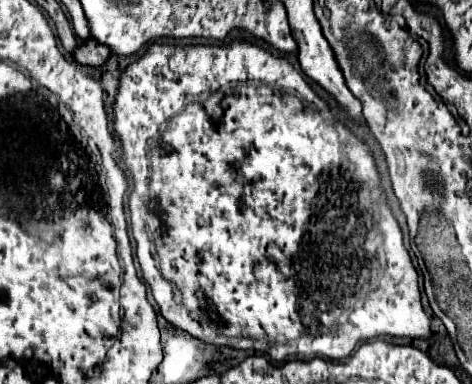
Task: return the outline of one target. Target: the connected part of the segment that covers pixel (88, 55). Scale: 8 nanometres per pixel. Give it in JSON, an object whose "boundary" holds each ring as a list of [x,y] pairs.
{"boundary":[[[89,40],[87,44],[79,46],[73,54],[73,58],[83,64],[83,66],[91,66],[91,68],[101,68],[103,64],[107,64],[111,52],[107,46],[101,46],[99,42],[95,40]]]}

